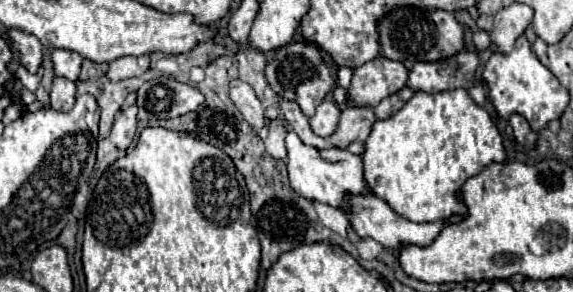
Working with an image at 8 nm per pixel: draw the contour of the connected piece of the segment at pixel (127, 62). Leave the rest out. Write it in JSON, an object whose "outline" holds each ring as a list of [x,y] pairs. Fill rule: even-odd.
{"outline":[[[140,55],[140,57],[120,57],[110,63],[110,69],[106,77],[110,81],[120,81],[128,77],[138,77],[150,67],[150,55]]]}

